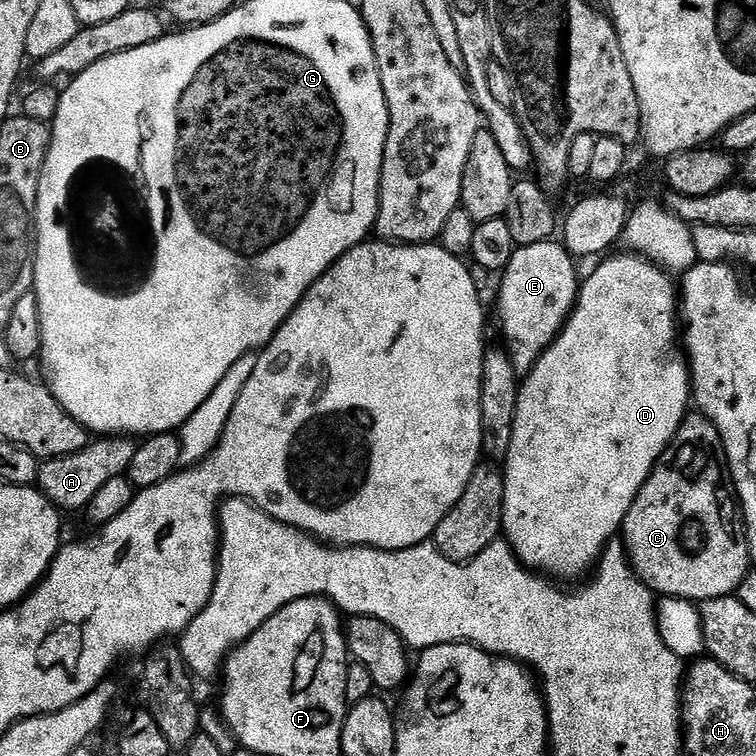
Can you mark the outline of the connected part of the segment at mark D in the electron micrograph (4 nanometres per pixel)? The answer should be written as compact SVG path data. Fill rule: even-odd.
M627 254L628 256L612 256L609 255L609 260L601 259L596 269L588 276L588 281L585 279L580 286L580 295L576 298L576 307L572 309L572 314L568 321L564 323L564 328L556 336L555 342L546 349L542 354L542 358L538 358L538 362L530 369L523 377L520 393L518 394L518 410L514 414L514 439L510 441L510 450L508 457L502 462L502 471L504 473L504 526L502 529L503 539L508 541L508 545L515 552L517 558L527 567L531 568L537 574L543 574L549 578L555 578L557 581L565 582L564 580L572 580L568 582L576 582L581 579L583 572L591 573L594 565L599 561L600 555L604 553L604 547L613 543L612 536L621 531L624 526L626 514L630 514L630 506L634 506L634 498L638 498L638 494L642 490L642 486L650 478L650 474L656 468L656 463L664 457L664 453L669 451L672 439L676 437L676 432L680 428L680 424L684 421L684 417L690 412L690 397L692 394L692 377L686 359L686 353L682 347L681 341L678 339L678 288L674 283L673 277L658 265L652 264L645 260L642 256L635 254Z

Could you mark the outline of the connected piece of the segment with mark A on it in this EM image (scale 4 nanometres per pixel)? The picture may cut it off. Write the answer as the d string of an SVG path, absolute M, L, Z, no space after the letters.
M106 436L93 439L85 448L69 456L56 456L40 464L40 473L36 475L36 484L46 499L61 513L87 509L88 504L110 482L110 478L125 475L130 461L136 453L137 441L127 436Z

